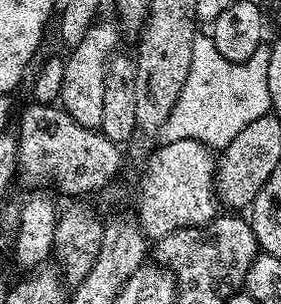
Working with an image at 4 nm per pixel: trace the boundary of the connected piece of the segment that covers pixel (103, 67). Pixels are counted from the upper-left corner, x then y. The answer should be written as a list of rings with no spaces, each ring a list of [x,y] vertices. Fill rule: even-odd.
[[[100,18],[81,37],[81,45],[70,48],[69,54],[65,59],[65,81],[61,85],[62,110],[66,111],[77,125],[82,127],[93,127],[98,129],[101,125],[103,103],[105,102],[105,77],[109,74],[111,60],[115,58],[119,47],[119,31],[121,27],[114,18]]]

